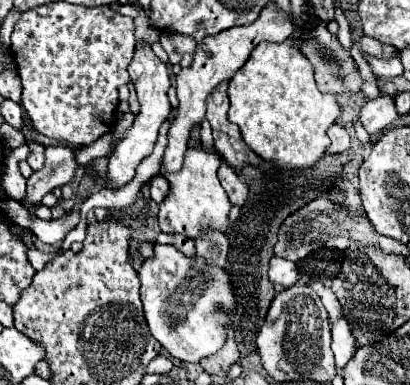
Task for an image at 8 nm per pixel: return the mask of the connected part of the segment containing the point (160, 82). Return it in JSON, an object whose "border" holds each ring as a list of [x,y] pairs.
{"border":[[[138,42],[136,44],[136,52],[134,52],[134,58],[130,62],[130,68],[128,68],[128,74],[130,74],[130,80],[134,84],[134,90],[138,94],[138,100],[140,100],[140,114],[136,116],[132,128],[126,132],[124,140],[118,142],[116,150],[110,154],[108,158],[108,184],[112,190],[118,190],[122,186],[126,186],[134,174],[136,174],[136,168],[138,164],[152,152],[154,148],[154,142],[156,142],[156,136],[158,136],[158,128],[160,124],[166,120],[166,116],[170,114],[172,106],[170,106],[170,100],[168,100],[168,88],[170,88],[170,76],[168,76],[168,70],[166,70],[166,64],[152,52],[152,48],[144,42]]]}

